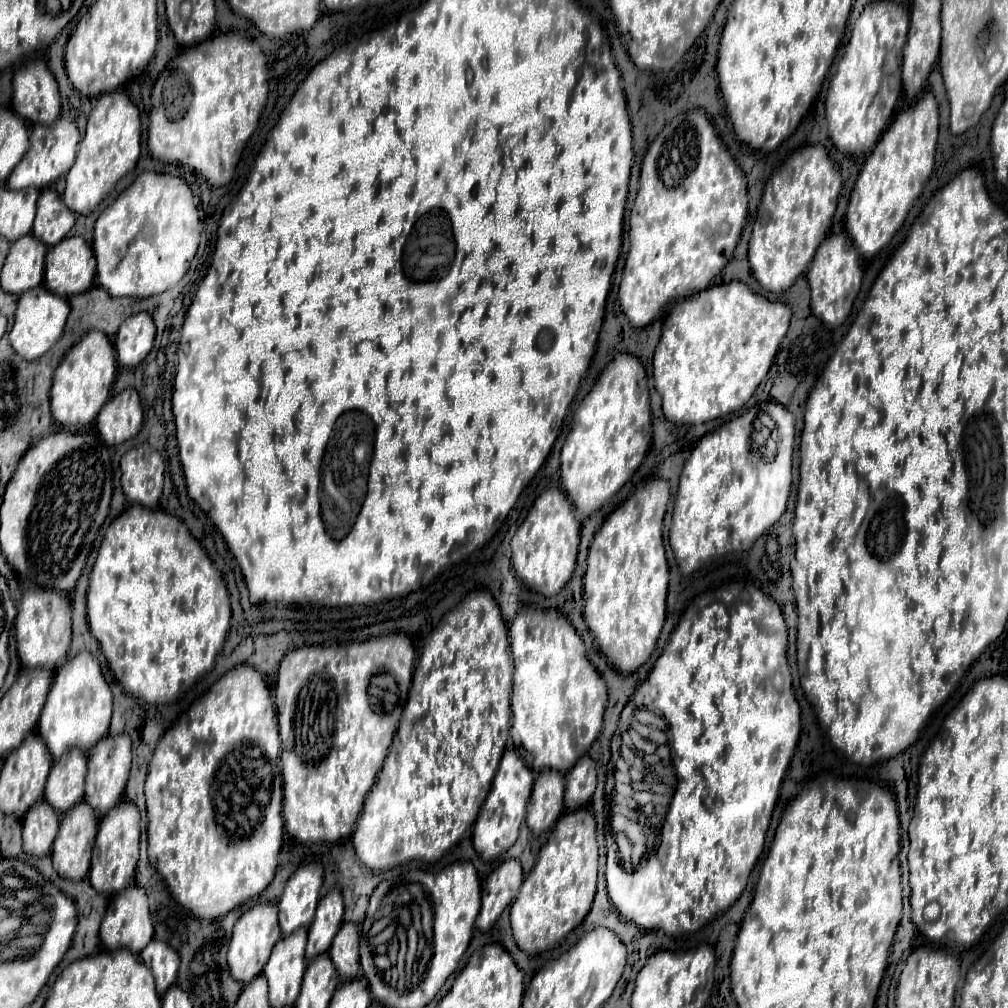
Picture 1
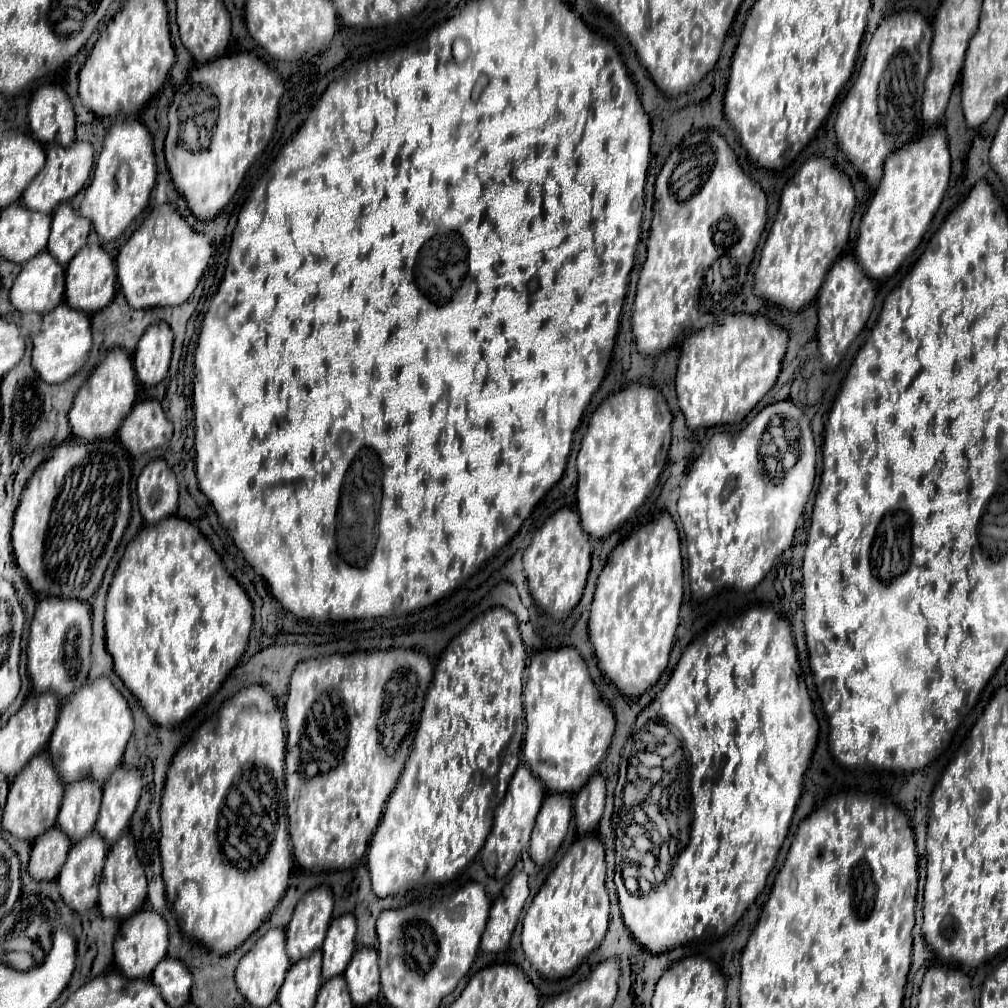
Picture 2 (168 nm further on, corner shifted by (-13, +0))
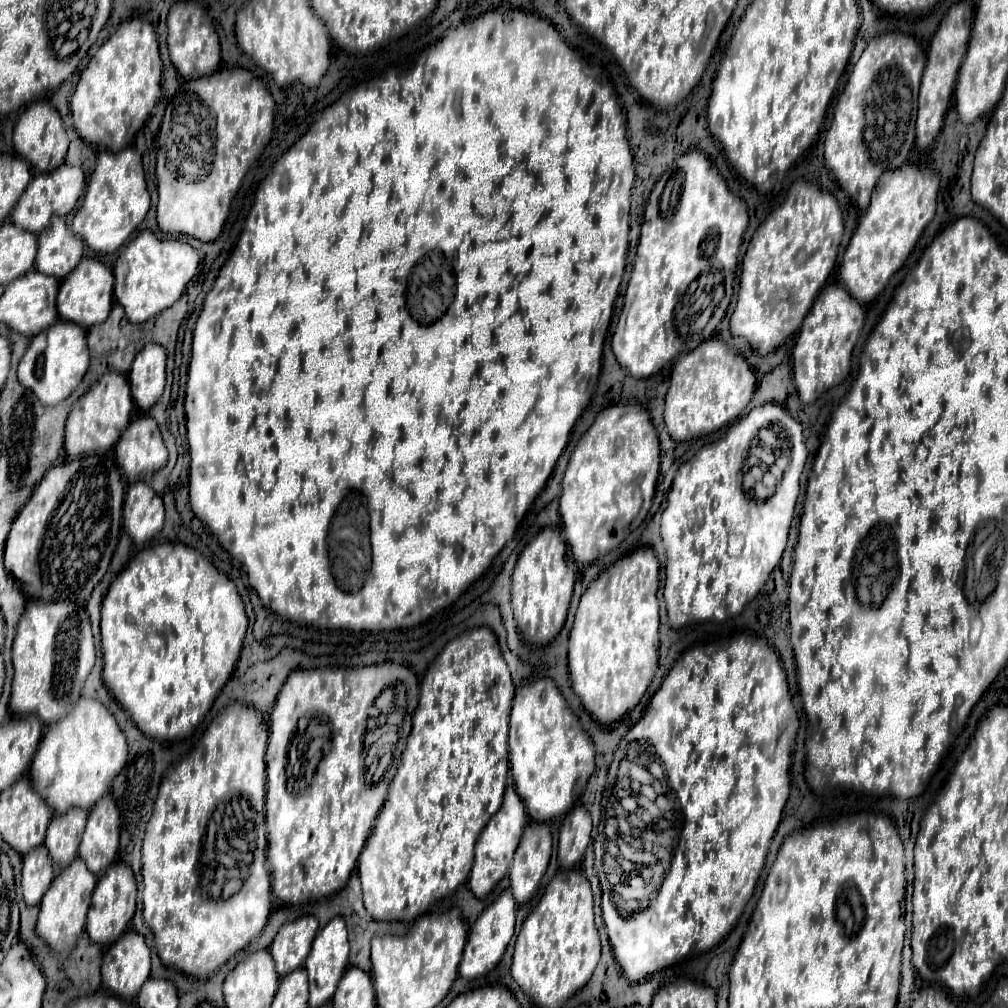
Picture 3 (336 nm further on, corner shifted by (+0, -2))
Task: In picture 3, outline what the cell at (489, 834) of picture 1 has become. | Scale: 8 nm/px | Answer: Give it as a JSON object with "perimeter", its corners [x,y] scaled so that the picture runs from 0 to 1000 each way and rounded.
{"perimeter":[[[506,779],[500,787],[500,795],[496,799],[496,803],[486,811],[484,818],[480,820],[480,824],[474,830],[472,836],[472,850],[470,850],[470,860],[466,864],[466,884],[472,890],[480,890],[484,888],[492,876],[504,866],[504,860],[508,856],[508,848],[516,836],[520,818],[524,816],[524,807],[520,807],[520,795],[516,795],[516,791],[512,791],[512,783],[510,779]]]}

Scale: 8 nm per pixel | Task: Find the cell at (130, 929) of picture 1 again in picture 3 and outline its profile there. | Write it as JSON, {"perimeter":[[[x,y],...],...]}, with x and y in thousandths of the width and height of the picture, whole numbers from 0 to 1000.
{"perimeter":[[[127,922],[103,945],[101,975],[121,991],[131,991],[149,969],[149,939],[145,932]]]}

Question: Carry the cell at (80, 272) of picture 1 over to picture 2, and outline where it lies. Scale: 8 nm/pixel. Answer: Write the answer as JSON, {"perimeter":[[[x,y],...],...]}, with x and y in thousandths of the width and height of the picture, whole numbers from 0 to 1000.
{"perimeter":[[[84,243],[72,255],[72,261],[68,261],[68,265],[66,265],[64,301],[76,309],[92,313],[92,311],[104,307],[114,297],[114,289],[116,289],[114,283],[116,283],[116,267],[114,267],[112,255],[98,243]]]}

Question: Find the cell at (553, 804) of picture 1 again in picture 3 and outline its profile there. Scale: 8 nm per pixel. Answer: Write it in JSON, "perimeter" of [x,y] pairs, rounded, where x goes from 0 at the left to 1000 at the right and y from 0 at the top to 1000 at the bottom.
{"perimeter":[[[528,814],[520,822],[520,830],[510,846],[510,854],[506,860],[508,872],[508,888],[514,898],[522,896],[532,882],[536,880],[536,872],[540,870],[548,846],[548,824],[544,818],[528,818]]]}

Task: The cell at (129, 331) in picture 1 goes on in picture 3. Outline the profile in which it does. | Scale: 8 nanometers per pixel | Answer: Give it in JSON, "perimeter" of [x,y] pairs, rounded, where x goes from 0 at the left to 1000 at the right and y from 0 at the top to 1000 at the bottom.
{"perimeter":[[[147,340],[133,356],[127,370],[131,394],[141,408],[147,408],[161,392],[165,380],[165,348],[157,340]]]}

